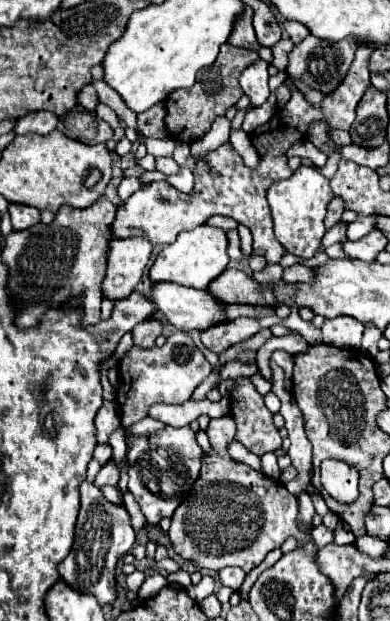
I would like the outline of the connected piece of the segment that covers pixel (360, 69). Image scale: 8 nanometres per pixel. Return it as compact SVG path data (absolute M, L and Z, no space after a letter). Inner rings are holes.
M358 44L358 50L356 50L356 56L354 56L354 62L352 62L352 68L348 70L348 76L340 82L340 86L336 88L336 92L328 92L328 96L324 96L324 100L320 102L320 106L312 106L302 92L298 92L296 88L292 90L292 96L290 100L282 106L282 108L276 108L274 116L254 128L250 132L250 140L252 140L252 146L254 150L258 152L260 156L260 162L256 168L248 168L244 166L240 154L232 148L232 144L224 144L212 152L208 152L206 156L198 156L196 160L196 168L192 170L194 174L194 188L190 194L184 194L176 188L172 188L168 182L152 182L150 186L144 186L140 190L136 190L124 206L118 208L116 212L116 220L112 222L112 234L114 238L130 238L130 236L146 236L154 246L158 244L172 244L176 240L176 236L182 232L182 230L192 230L196 226L202 226L210 216L216 216L216 214L222 214L222 216L228 216L232 220L236 220L238 224L244 224L246 228L250 228L252 232L252 238L254 238L254 246L252 246L252 254L256 256L262 256L268 260L268 264L278 264L280 258L286 254L286 250L278 244L278 240L274 238L274 230L272 230L272 216L270 216L270 208L268 208L268 200L266 200L266 190L270 188L272 182L276 180L284 180L292 174L292 170L288 168L286 164L286 151L292 144L297 141L303 140L307 137L308 128L312 122L326 122L328 126L328 132L330 130L348 130L354 122L354 116L356 116L356 106L364 94L364 88L370 86L370 70L368 70L368 58L370 54L374 52L374 48L368 48L368 44Z

